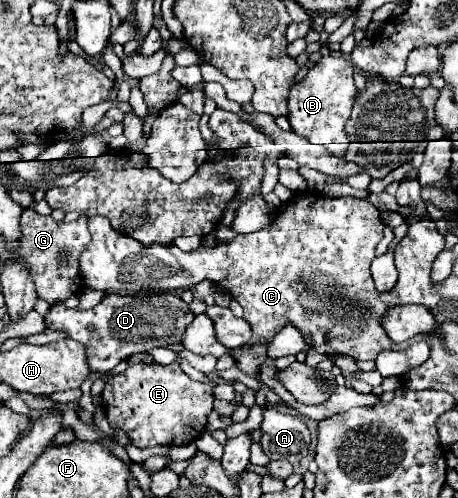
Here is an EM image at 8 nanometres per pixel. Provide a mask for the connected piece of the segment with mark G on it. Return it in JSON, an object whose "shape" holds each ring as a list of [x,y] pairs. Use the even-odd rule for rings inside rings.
{"shape":[[[24,209],[20,217],[20,229],[22,229],[22,237],[20,237],[20,245],[16,247],[16,253],[24,257],[24,263],[32,273],[40,299],[54,305],[80,293],[84,285],[78,271],[78,257],[80,257],[80,249],[84,249],[84,245],[88,245],[90,241],[90,233],[86,229],[86,217],[80,217],[74,223],[66,223],[66,221],[56,223],[50,215],[38,215],[34,209]],[[64,251],[70,253],[68,267],[60,267],[56,263]]]}

